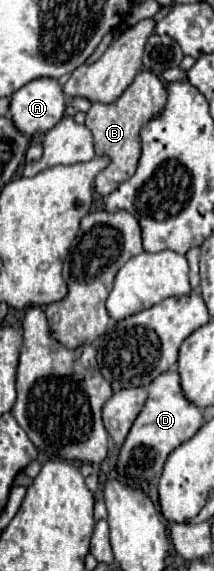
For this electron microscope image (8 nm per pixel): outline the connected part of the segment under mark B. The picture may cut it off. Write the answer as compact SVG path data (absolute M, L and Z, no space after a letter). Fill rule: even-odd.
M140 71L134 77L132 85L114 103L92 103L90 111L86 113L86 127L94 135L96 155L110 157L110 165L96 175L96 191L100 195L112 193L120 183L124 183L126 179L134 175L138 159L140 159L138 133L142 125L148 123L148 119L154 119L156 115L160 115L160 111L166 105L166 99L168 99L168 93L162 79L150 71Z

